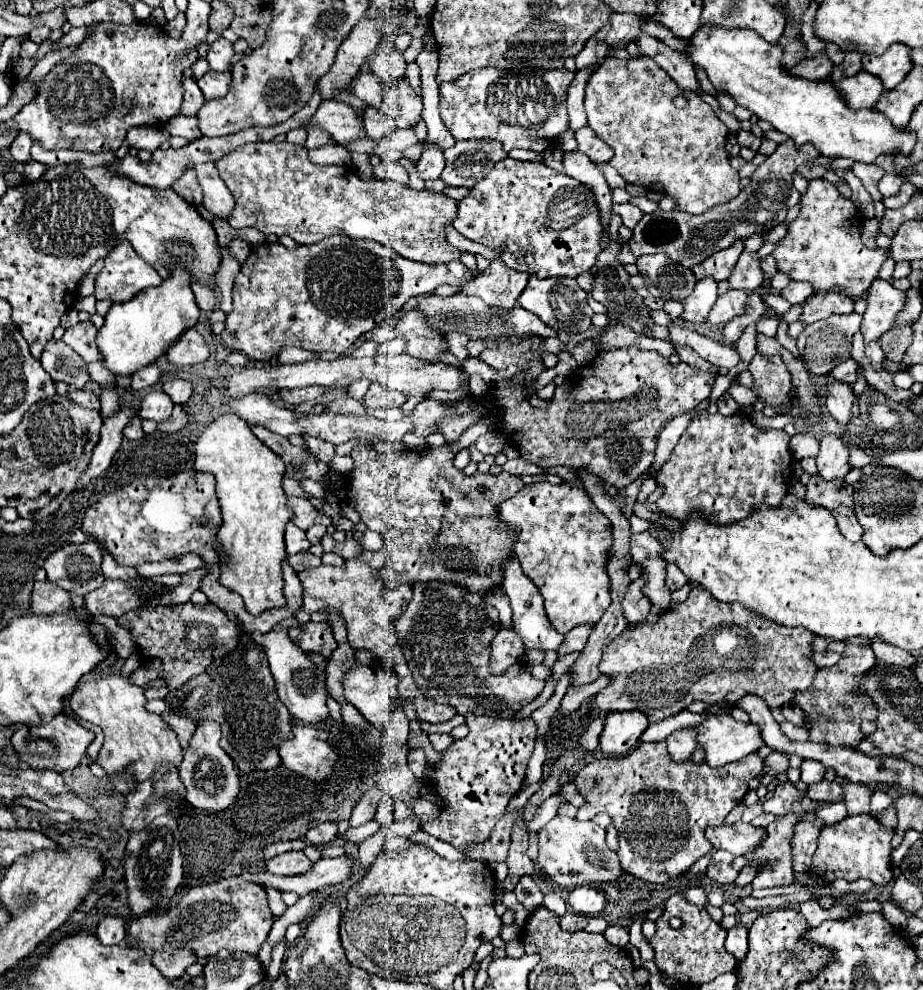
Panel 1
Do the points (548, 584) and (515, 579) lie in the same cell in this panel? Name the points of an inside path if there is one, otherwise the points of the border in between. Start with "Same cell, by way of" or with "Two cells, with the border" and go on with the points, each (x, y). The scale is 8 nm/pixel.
Two cells, with the border (514, 557), (521, 563), (523, 572), (539, 588), (550, 623), (557, 629), (557, 632), (565, 635)

